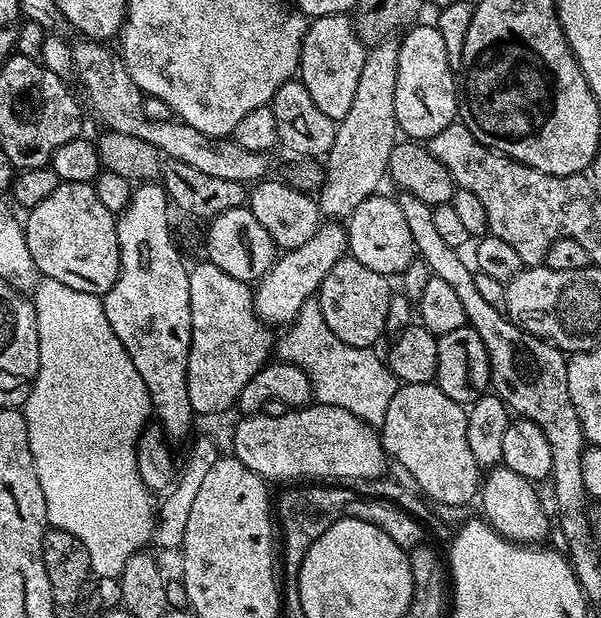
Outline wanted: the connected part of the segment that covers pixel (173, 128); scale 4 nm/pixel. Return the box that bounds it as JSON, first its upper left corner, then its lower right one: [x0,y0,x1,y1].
[72,39,271,183]

